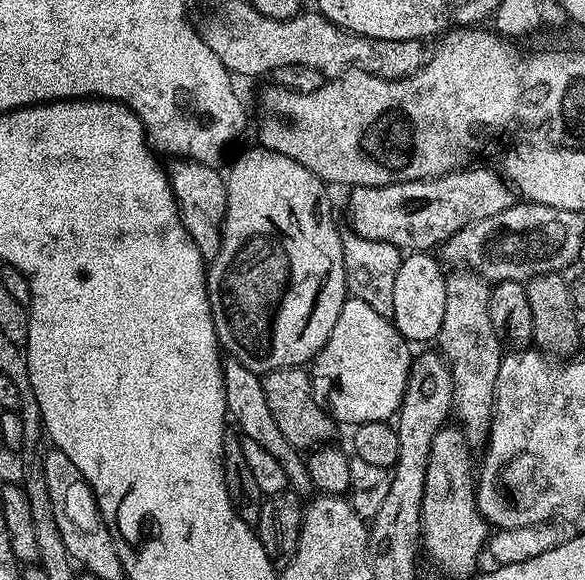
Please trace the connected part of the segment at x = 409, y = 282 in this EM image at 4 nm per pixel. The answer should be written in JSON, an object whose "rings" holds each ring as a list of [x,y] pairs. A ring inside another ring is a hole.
{"rings":[[[413,251],[402,256],[399,275],[395,275],[395,307],[391,318],[393,326],[405,336],[406,341],[436,342],[439,331],[443,327],[443,307],[447,307],[447,287],[445,286],[446,270],[441,270],[442,262],[433,258],[429,251]]]}

